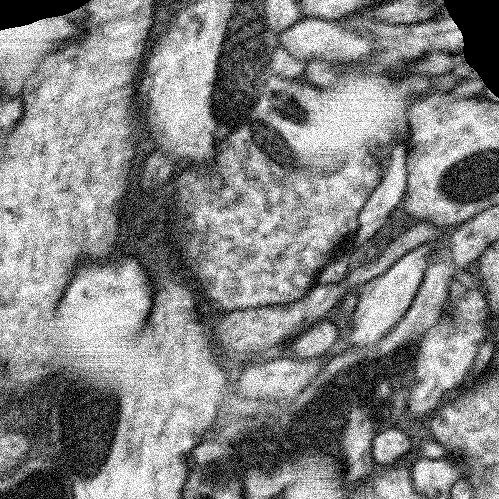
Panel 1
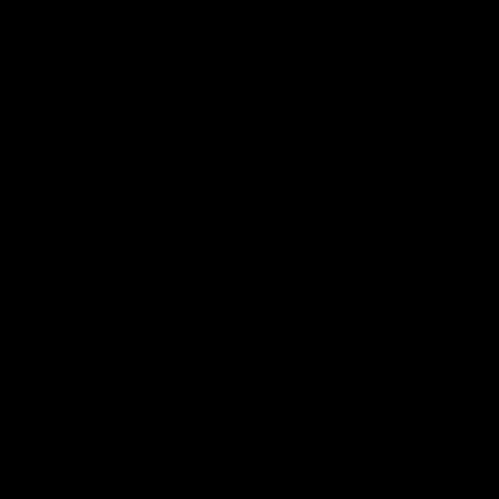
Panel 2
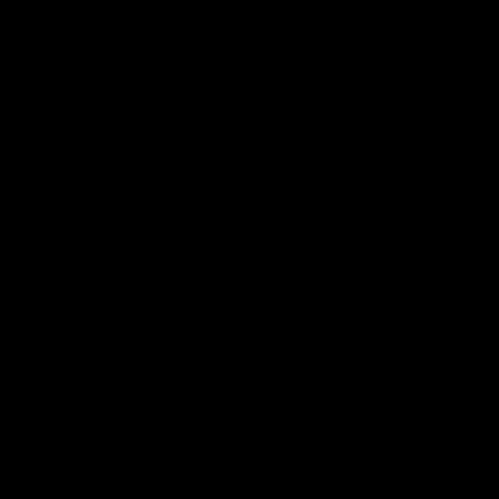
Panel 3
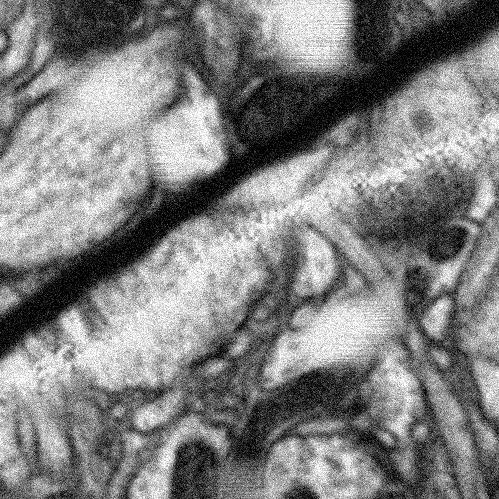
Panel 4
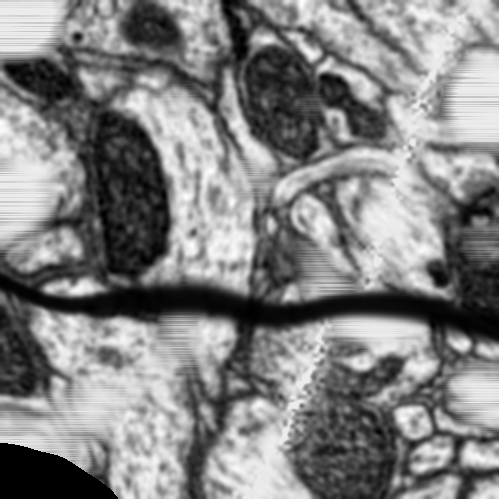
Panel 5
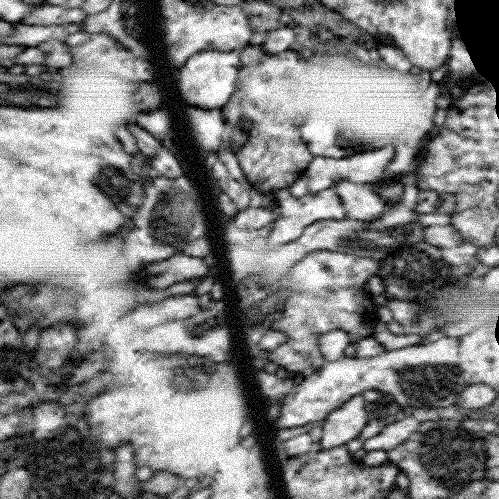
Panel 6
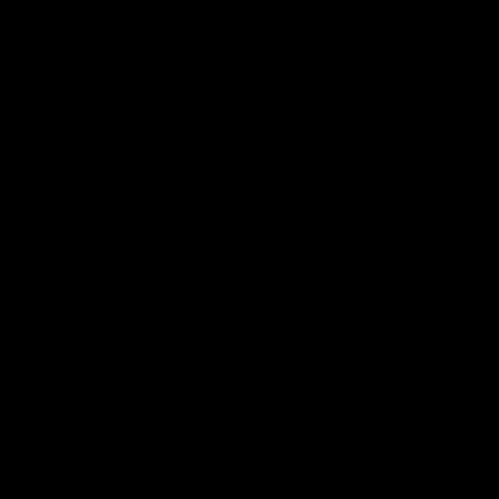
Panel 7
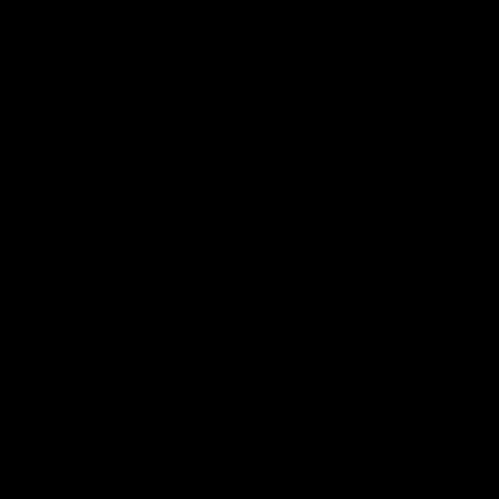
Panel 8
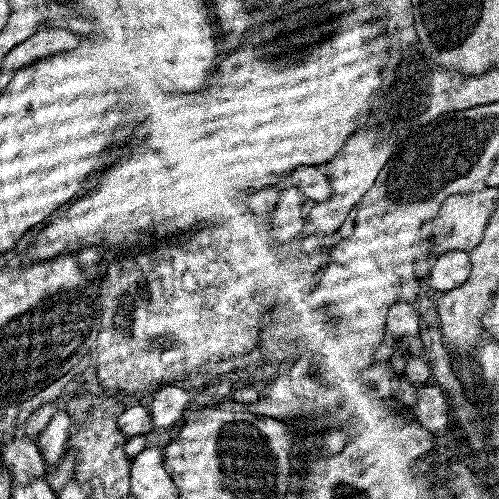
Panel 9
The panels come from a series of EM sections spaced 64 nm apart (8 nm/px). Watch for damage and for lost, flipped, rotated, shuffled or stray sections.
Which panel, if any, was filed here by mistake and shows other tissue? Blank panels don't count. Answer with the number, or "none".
6

